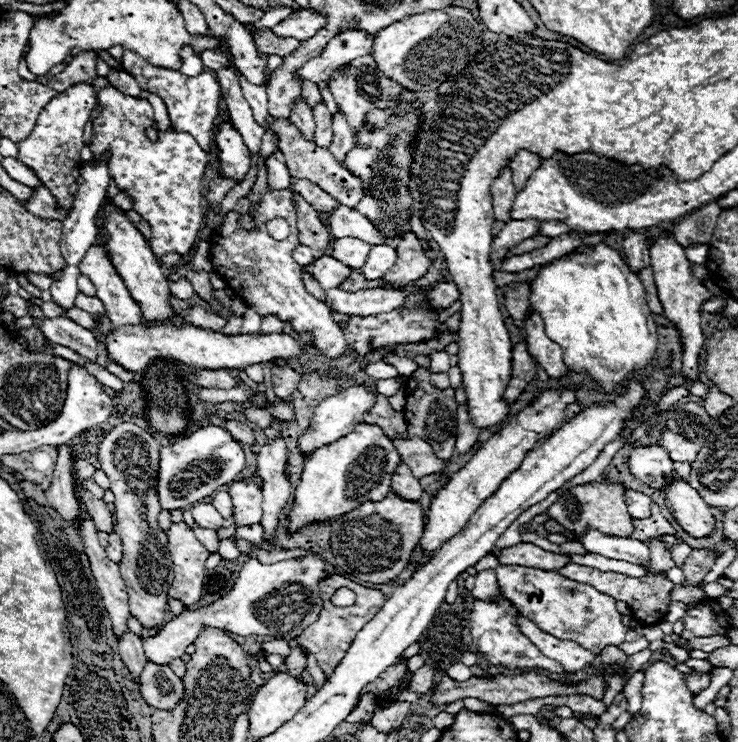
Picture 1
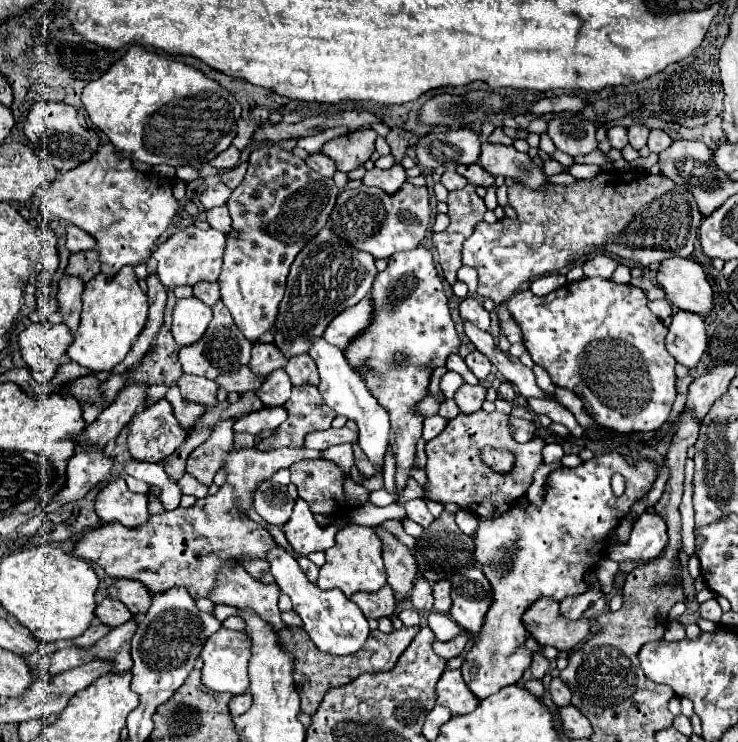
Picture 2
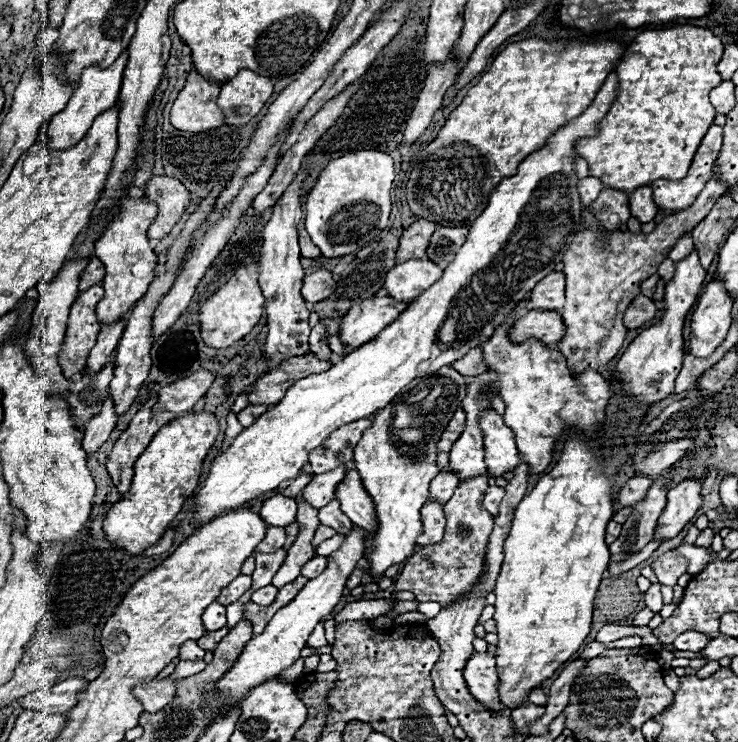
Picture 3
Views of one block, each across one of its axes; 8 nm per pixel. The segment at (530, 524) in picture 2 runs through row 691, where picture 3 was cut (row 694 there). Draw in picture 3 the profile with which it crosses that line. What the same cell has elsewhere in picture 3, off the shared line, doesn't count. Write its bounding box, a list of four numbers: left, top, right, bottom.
[464,654,510,716]

